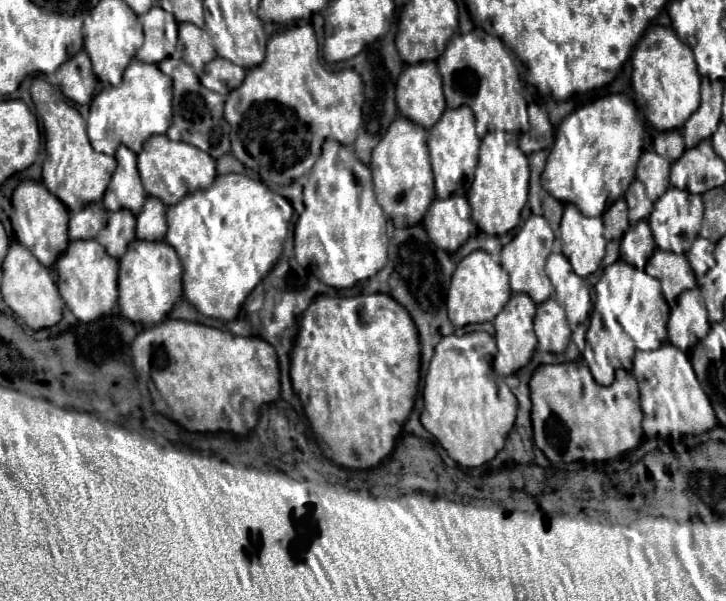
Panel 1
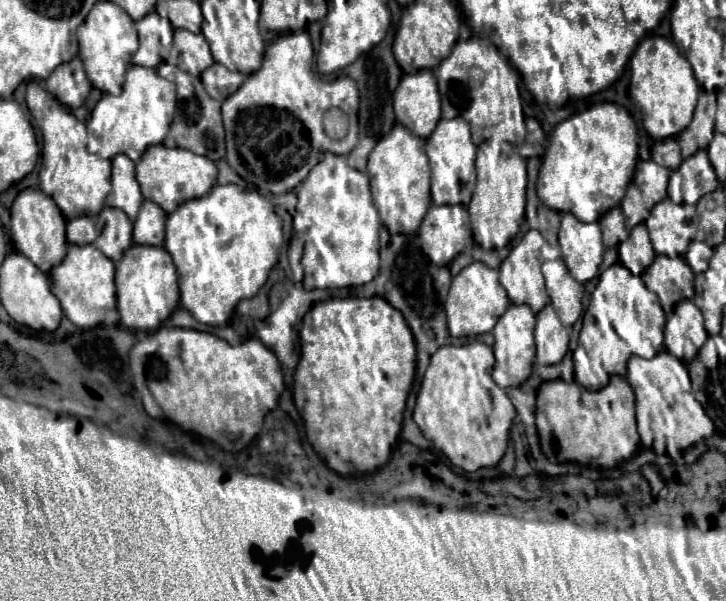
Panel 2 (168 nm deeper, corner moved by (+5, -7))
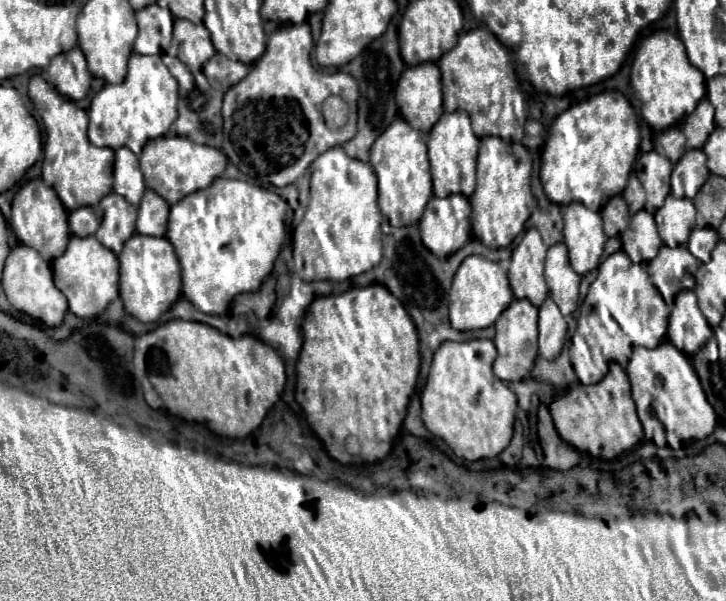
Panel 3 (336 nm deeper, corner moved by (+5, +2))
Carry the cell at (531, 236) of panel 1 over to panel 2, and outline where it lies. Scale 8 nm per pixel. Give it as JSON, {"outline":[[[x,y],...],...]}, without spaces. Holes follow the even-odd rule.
{"outline":[[[528,230],[524,234],[524,238],[520,240],[520,244],[510,250],[510,254],[506,256],[506,260],[498,268],[498,272],[500,272],[500,284],[506,288],[508,298],[514,304],[528,304],[532,308],[532,312],[540,312],[548,304],[544,276],[540,272],[540,266],[542,266],[540,248],[542,248],[542,244],[544,244],[542,234],[538,230]]]}

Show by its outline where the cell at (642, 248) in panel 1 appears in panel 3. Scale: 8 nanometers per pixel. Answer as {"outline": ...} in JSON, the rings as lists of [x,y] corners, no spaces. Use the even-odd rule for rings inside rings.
{"outline":[[[644,209],[632,215],[628,229],[620,237],[622,249],[634,263],[646,263],[654,259],[654,255],[658,255],[658,249],[662,245],[662,239],[654,223],[654,215]]]}

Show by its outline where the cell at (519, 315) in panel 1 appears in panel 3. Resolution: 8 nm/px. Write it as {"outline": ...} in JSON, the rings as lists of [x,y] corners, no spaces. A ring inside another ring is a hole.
{"outline":[[[514,299],[498,317],[494,345],[498,349],[498,357],[494,361],[494,375],[498,375],[498,379],[520,381],[528,377],[538,355],[538,309],[528,299]]]}

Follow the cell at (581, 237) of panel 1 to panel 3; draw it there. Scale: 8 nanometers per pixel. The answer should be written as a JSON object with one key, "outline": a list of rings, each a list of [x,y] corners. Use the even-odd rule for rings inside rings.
{"outline":[[[570,203],[564,207],[564,243],[570,253],[570,263],[578,275],[600,265],[606,239],[600,213],[582,207],[582,203]]]}

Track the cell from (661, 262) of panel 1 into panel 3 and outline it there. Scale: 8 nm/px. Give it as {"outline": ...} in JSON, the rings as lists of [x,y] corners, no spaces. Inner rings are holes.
{"outline":[[[660,247],[660,253],[648,263],[648,275],[652,283],[662,293],[664,301],[672,307],[676,293],[684,289],[694,289],[694,273],[698,269],[698,259],[690,255],[688,247]]]}

